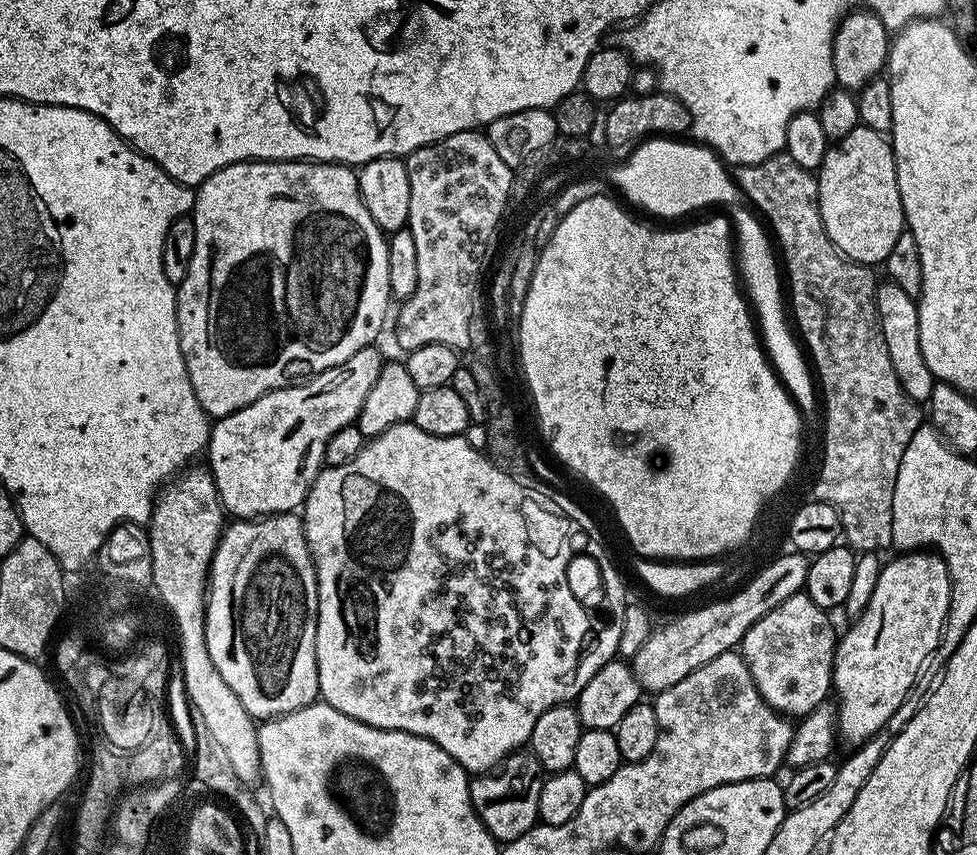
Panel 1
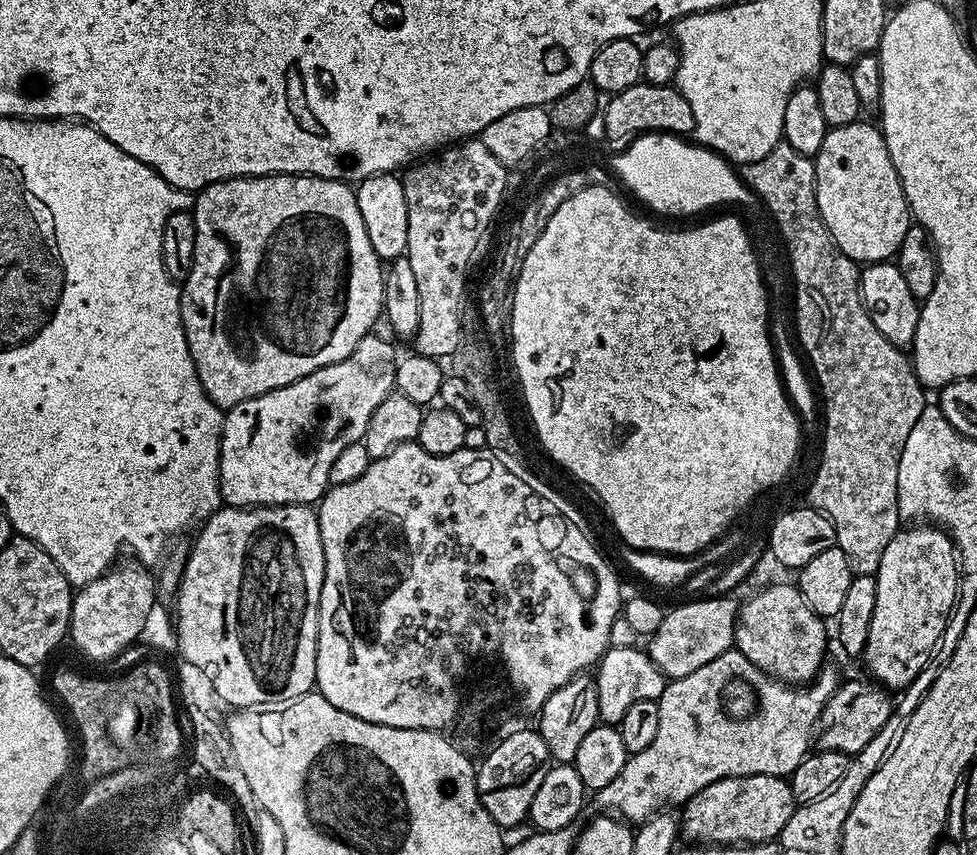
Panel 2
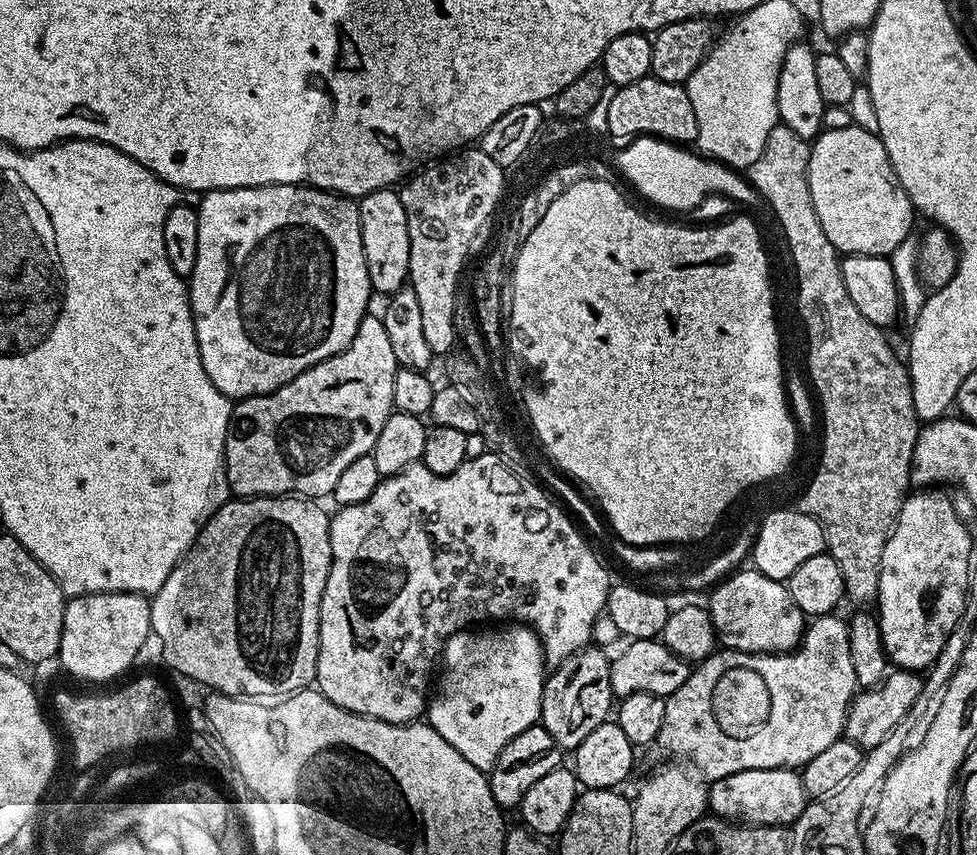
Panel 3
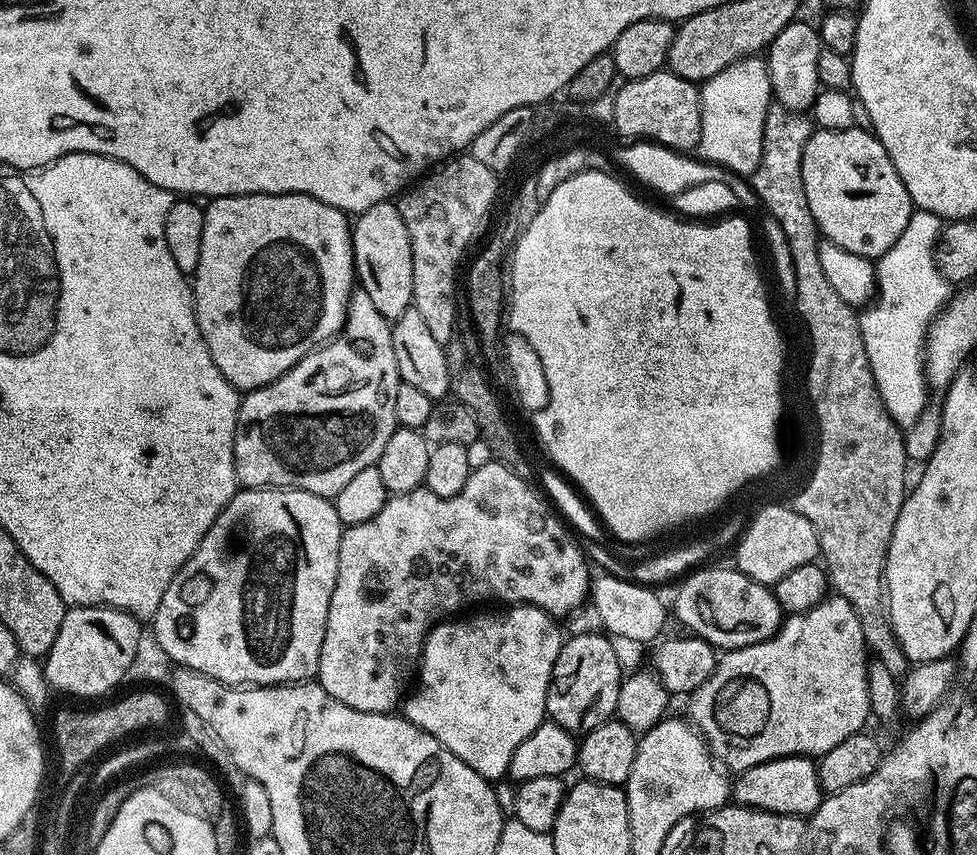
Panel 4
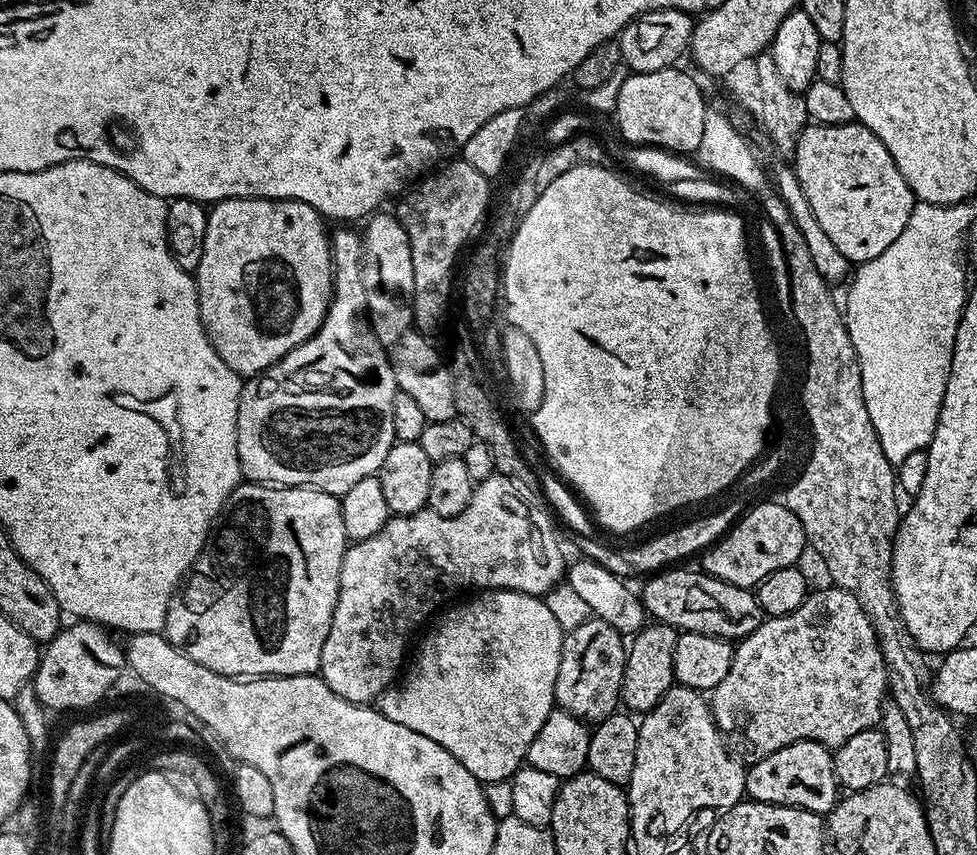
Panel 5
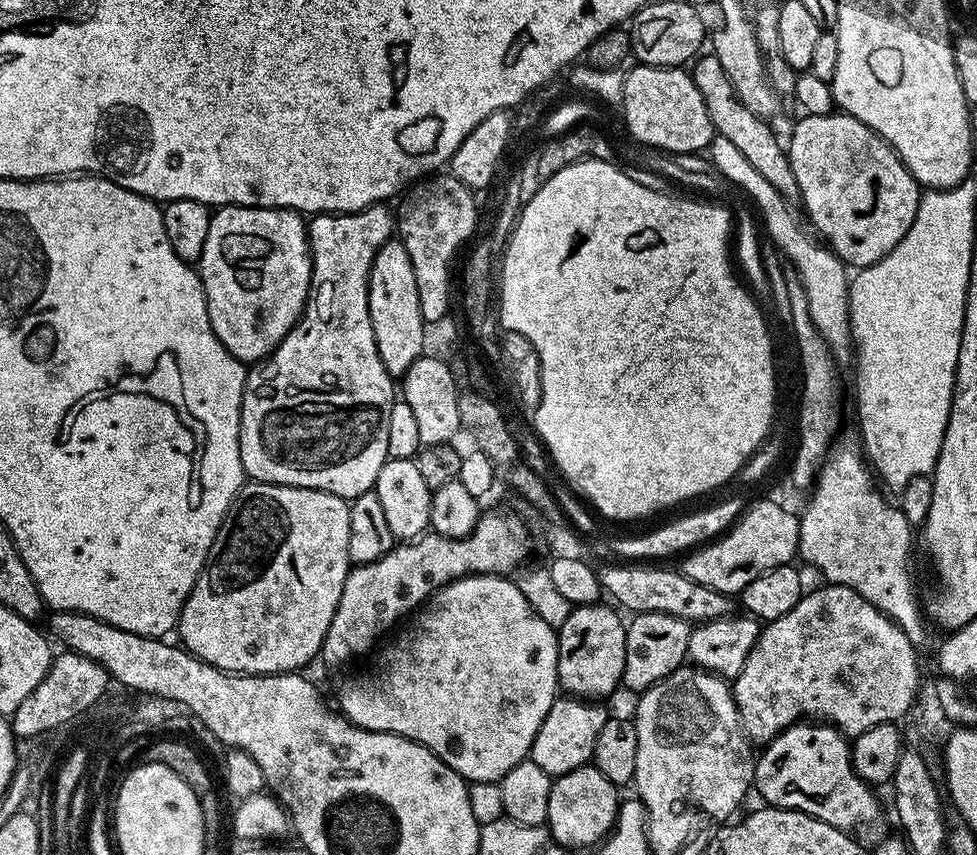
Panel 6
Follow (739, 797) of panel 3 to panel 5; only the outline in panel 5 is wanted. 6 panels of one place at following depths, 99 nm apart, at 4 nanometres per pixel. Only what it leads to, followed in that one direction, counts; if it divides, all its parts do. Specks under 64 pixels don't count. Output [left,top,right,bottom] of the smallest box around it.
[744,740,838,814]

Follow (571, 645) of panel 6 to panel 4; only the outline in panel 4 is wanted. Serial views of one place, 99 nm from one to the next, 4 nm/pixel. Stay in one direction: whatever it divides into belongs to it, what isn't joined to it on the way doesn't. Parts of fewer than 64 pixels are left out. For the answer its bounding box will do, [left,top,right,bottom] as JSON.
[546,631,622,734]

